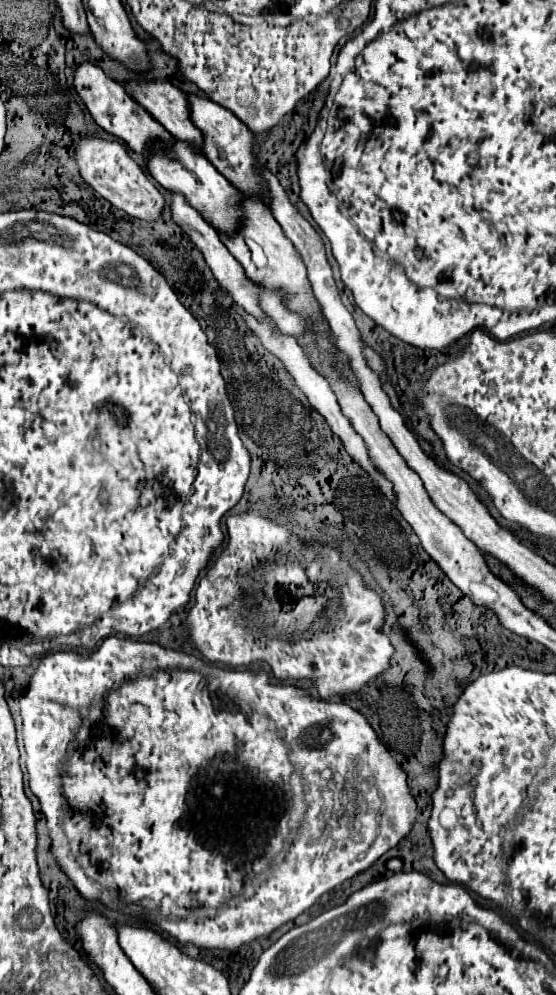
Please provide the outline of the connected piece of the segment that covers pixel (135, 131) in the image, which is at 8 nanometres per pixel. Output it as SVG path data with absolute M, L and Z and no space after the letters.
M82 62L76 72L74 72L74 88L78 92L78 96L82 98L82 102L86 104L88 112L92 114L94 122L104 128L106 132L110 132L112 136L124 140L134 152L146 156L146 144L150 140L172 140L172 136L162 128L162 124L158 124L136 100L132 100L132 96L128 96L128 92L110 76L106 76L102 72L100 66L96 66L94 62Z

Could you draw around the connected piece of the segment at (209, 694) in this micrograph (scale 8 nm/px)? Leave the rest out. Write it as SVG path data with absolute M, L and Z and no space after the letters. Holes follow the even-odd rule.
M108 636L108 638L104 638L104 642L100 644L100 648L94 650L94 652L90 652L90 654L86 654L86 656L74 654L74 652L54 652L54 654L44 656L44 658L40 660L40 666L36 668L36 672L34 672L34 676L32 676L32 680L30 680L30 686L28 686L28 690L26 690L26 694L20 698L20 712L22 712L22 722L24 722L24 730L22 730L24 734L22 734L22 736L24 736L24 748L26 748L26 770L28 770L30 790L32 790L32 794L40 800L42 812L44 812L44 816L46 816L46 820L48 820L48 830L50 830L50 838L52 838L52 844L54 844L54 856L56 856L58 864L62 866L62 870L66 872L66 876L68 876L68 878L72 880L72 884L78 888L78 892L80 892L84 898L88 898L88 900L94 900L94 898L96 898L96 900L102 900L102 902L104 902L104 890L112 890L112 892L116 890L116 892L118 892L118 898L122 898L124 902L140 904L140 906L146 908L146 910L158 910L162 916L182 918L182 920L160 920L160 924L158 924L162 930L166 930L166 932L168 932L172 938L176 938L178 942L182 942L182 944L188 944L188 942L190 942L190 944L196 944L196 946L200 946L200 948L226 948L226 950L236 950L238 946L248 944L248 942L252 942L252 940L258 938L258 936L268 936L268 934L274 932L278 926L286 924L288 920L294 920L298 914L302 914L304 910L308 910L324 892L328 892L328 890L332 890L334 886L342 884L344 880L356 876L358 872L370 868L384 852L388 852L390 848L394 848L394 846L400 842L400 838L404 838L404 836L410 832L410 828L412 828L412 824L414 824L414 820L416 820L416 810L418 810L418 806L416 806L416 802L414 802L414 798L412 798L412 794L410 794L410 790L408 790L404 770L398 766L398 762L394 762L394 758L390 756L390 752L386 750L386 746L378 740L376 732L372 730L372 726L364 720L364 716L362 716L360 712L356 712L356 710L344 706L342 702L324 702L324 700L318 700L318 698L310 698L306 692L302 692L302 690L298 690L298 688L294 688L294 686L284 688L284 686L280 686L280 684L270 684L272 680L270 680L270 676L264 674L264 672L260 672L260 674L246 672L246 692L250 692L250 696L230 696L230 689L220 688L220 680L218 680L218 678L206 676L206 668L210 668L210 672L212 672L212 666L206 666L206 664L204 664L202 660L198 660L196 656L186 656L186 654L182 654L182 651L178 649L156 646L156 643L130 640L130 638L120 636ZM146 670L166 670L166 672L150 672L150 676L138 676L138 680L126 680L126 678L136 678L138 672L144 674ZM54 704L60 704L60 706L66 706L66 708L74 708L74 710L84 710L84 708L88 708L86 712L82 712L82 724L80 724L80 728L78 728L78 736L76 736L76 732L74 732L72 728L54 730L54 716L50 716L52 710L54 710ZM238 708L240 708L242 712L262 712L262 714L266 714L266 716L268 716L268 728L274 730L278 736L274 736L274 732L270 732L270 730L266 728L266 716L262 716L262 714L244 716ZM278 738L288 746L288 756L290 756L290 760L266 760L266 752L270 752L270 744L274 744L274 740L278 740Z

